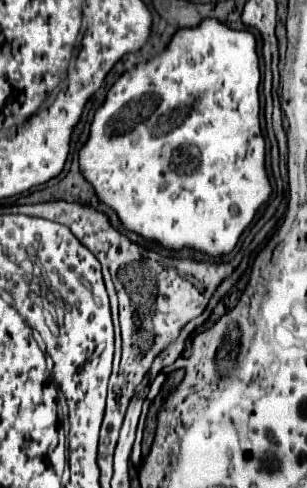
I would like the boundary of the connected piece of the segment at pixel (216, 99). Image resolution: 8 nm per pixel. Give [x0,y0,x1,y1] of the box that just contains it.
[79,17,271,257]

